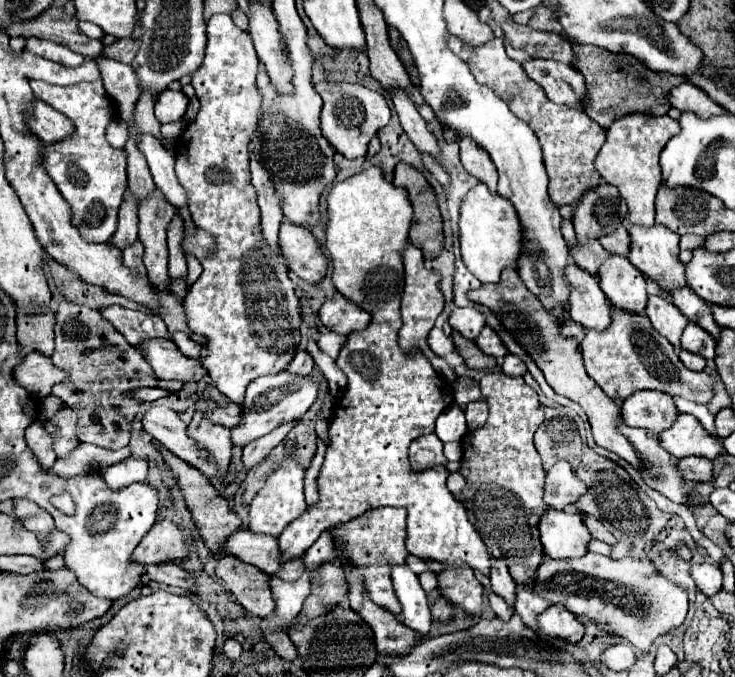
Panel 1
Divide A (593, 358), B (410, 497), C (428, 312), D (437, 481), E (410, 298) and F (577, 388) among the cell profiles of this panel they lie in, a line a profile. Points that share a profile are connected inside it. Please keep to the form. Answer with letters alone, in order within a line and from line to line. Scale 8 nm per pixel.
A
B D
C E
F

